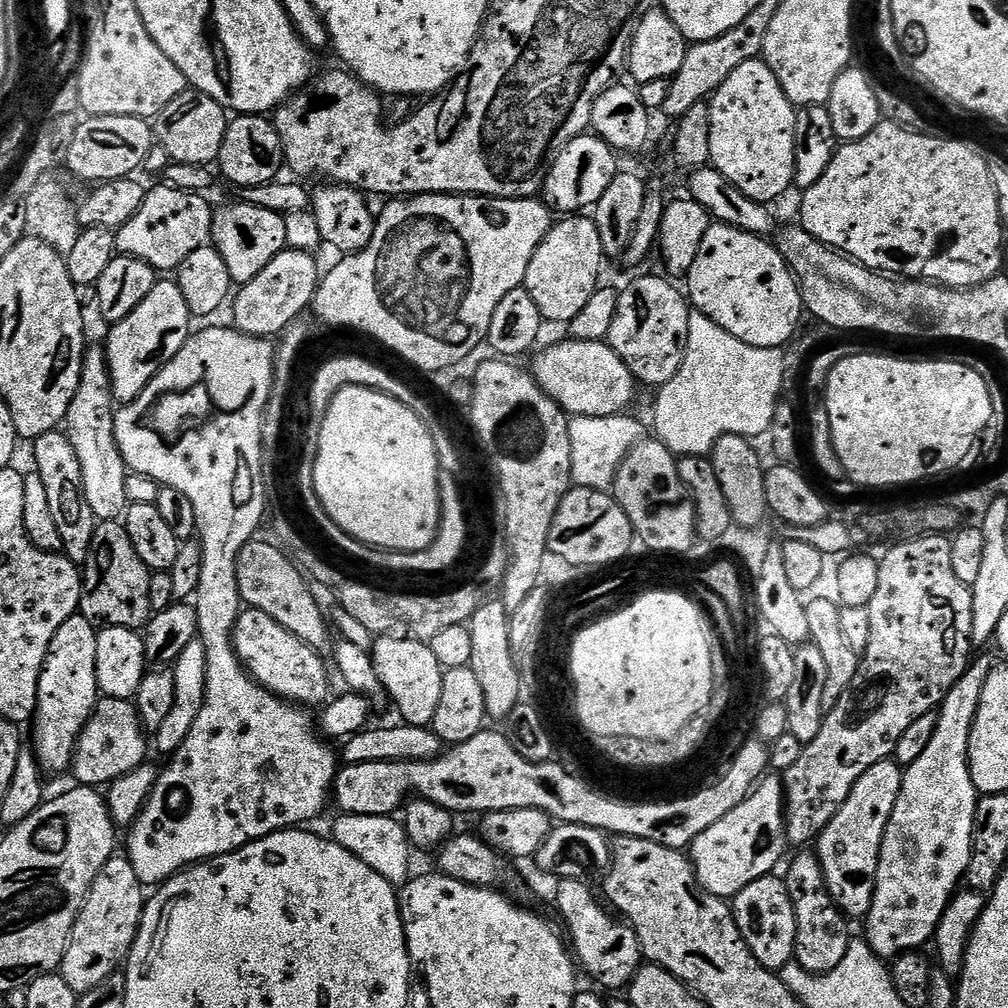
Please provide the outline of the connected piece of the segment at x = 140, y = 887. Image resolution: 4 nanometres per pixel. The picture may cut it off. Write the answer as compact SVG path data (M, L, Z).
M127 855L111 856L90 886L90 894L74 922L66 954L58 969L70 990L83 994L94 990L94 986L102 986L106 978L117 975L118 969L127 961L136 931L140 929L145 903L145 885L134 874L134 866Z

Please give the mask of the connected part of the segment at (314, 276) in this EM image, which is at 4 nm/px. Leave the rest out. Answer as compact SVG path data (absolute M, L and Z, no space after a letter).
M287 247L277 254L270 266L266 266L266 270L262 270L262 274L258 274L258 278L250 278L250 282L239 285L230 304L231 323L236 331L248 336L276 338L294 321L301 319L305 315L303 312L311 309L322 279L322 268L316 265L316 258L313 253Z

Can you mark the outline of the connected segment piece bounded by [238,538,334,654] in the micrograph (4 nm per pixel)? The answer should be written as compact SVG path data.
M253 538L242 550L242 554L238 554L238 590L241 601L247 607L270 614L270 618L274 618L278 626L286 626L290 634L302 638L302 642L306 642L306 646L310 646L315 652L327 653L327 648L329 647L329 651L334 644L334 639L328 633L330 620L329 617L328 620L324 617L324 612L312 593L313 585L309 577L283 547L275 543L267 544L260 539Z

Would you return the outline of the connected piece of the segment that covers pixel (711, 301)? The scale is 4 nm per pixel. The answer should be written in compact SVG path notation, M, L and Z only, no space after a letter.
M713 223L706 230L706 238L702 238L702 247L698 249L698 258L694 258L694 266L690 266L686 283L686 296L691 307L718 322L722 330L734 334L734 338L746 342L746 346L783 349L801 327L800 312L802 316L805 306L800 297L800 286L775 243L765 237L743 232L729 224Z

